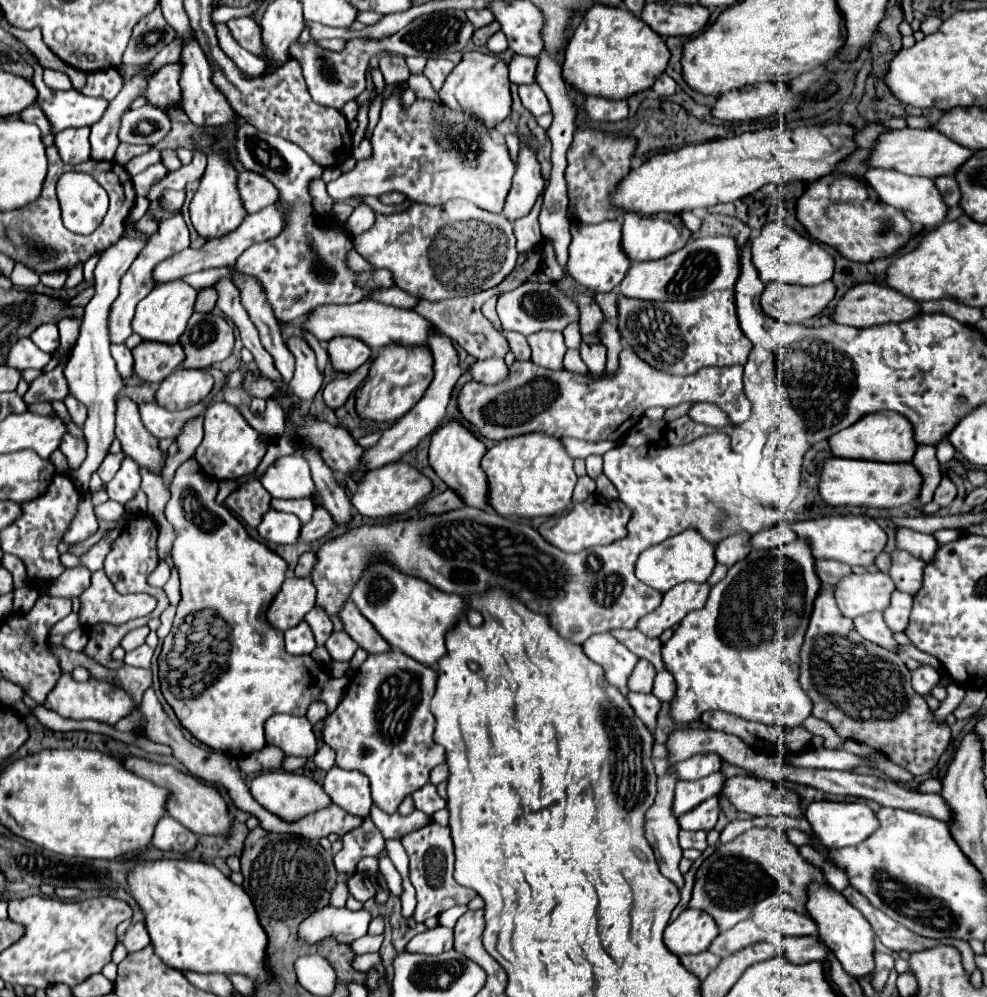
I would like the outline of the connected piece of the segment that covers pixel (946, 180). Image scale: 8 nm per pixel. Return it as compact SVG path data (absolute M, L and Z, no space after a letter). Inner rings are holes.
M941 176L941 178L937 178L935 186L943 194L947 206L957 206L959 204L961 192L959 192L959 184L957 184L957 180L953 176Z

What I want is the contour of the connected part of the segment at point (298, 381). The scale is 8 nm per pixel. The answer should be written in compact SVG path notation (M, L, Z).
M291 338L287 346L289 346L289 350L293 352L293 356L297 360L295 376L289 382L289 388L299 400L311 402L323 386L323 376L319 374L317 364L315 364L315 352L301 338Z

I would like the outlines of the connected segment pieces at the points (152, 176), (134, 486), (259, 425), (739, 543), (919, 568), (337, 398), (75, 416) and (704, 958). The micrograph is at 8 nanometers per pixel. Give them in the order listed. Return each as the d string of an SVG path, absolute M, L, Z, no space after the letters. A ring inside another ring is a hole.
M153 164L153 166L145 168L141 174L137 174L135 176L135 192L137 192L137 196L147 196L151 184L161 180L165 174L167 174L167 168L163 164Z
M125 456L121 468L119 468L117 474L115 474L115 478L107 484L109 500L115 500L115 502L119 502L119 504L129 502L129 500L137 494L139 484L141 484L139 466L137 466L129 456Z
M267 400L267 410L263 416L253 416L249 410L241 410L241 414L249 422L249 426L253 426L257 432L265 434L269 440L283 436L285 416L283 416L283 408L277 400Z
M737 534L737 536L729 536L727 540L721 540L717 544L717 550L715 550L715 560L717 564L725 564L727 568L737 564L739 560L743 560L749 550L751 550L751 536L749 534Z
M905 550L891 552L889 576L895 582L897 590L907 594L917 594L923 584L923 568L925 568L925 562L921 558L915 558Z
M371 360L365 362L357 372L349 374L347 378L333 380L333 382L329 382L329 384L325 386L325 390L323 390L323 398L325 398L325 404L327 404L331 410L337 410L337 408L341 408L341 406L347 402L349 394L351 394L351 392L359 386L359 382L367 376L367 372L369 372L369 364L371 364Z
M65 396L65 406L67 406L67 410L69 410L69 416L71 416L71 420L79 426L79 428L83 428L83 424L85 424L85 418L87 418L87 408L79 402L79 400L75 400L75 396Z
M709 950L699 952L699 954L679 956L679 960L681 960L681 964L683 964L689 972L693 972L699 980L703 980L703 978L721 962L721 958L715 956L715 954L711 954Z

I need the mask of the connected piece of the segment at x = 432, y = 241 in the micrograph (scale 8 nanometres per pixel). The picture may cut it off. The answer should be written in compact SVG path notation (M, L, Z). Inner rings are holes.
M451 200L439 206L411 204L403 212L395 212L387 216L379 214L373 228L355 236L353 242L355 242L355 250L369 264L373 264L375 268L391 270L393 280L401 290L431 302L453 298L453 296L469 296L481 290L495 288L515 268L515 260L519 254L515 248L513 222L507 220L503 214L485 212L465 200Z

